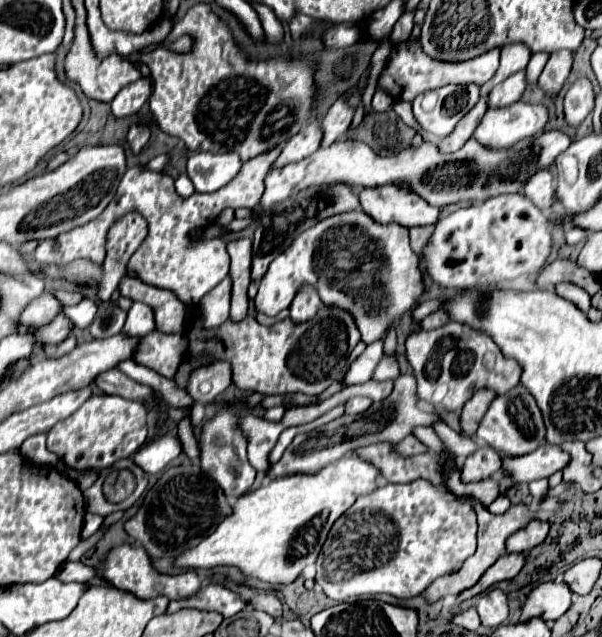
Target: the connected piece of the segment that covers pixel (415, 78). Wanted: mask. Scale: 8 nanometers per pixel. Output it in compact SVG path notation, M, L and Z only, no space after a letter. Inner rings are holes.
M420 38L404 40L392 46L392 52L378 76L378 88L386 90L394 96L394 100L406 100L412 102L418 94L428 92L432 88L440 88L446 84L478 84L482 86L486 80L494 76L500 62L500 48L494 48L490 52L484 52L482 56L476 56L476 60L464 60L464 62L446 62L446 60L434 60L432 56L426 56L420 46Z

